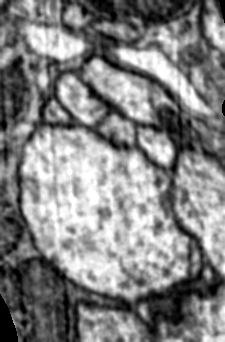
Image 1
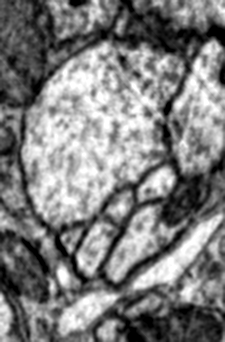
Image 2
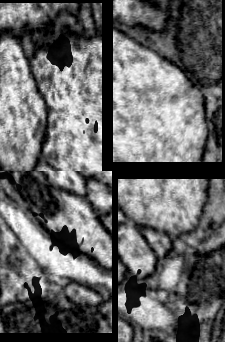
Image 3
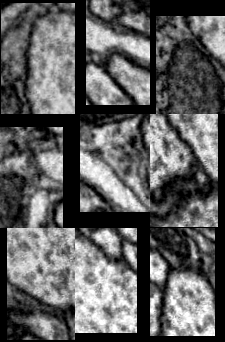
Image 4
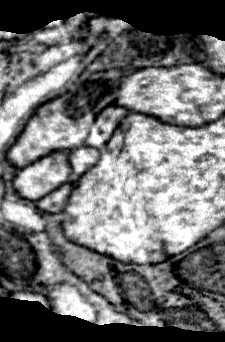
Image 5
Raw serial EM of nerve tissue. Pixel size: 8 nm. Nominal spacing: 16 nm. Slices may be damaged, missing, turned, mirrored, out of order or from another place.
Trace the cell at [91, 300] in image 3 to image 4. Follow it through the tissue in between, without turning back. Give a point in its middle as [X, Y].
[138, 21]

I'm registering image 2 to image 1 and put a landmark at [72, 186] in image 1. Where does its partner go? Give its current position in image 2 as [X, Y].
[70, 163]

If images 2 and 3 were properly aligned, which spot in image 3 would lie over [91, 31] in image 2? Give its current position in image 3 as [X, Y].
[124, 23]

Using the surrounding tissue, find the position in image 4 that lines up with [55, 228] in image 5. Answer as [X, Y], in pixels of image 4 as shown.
[43, 8]

